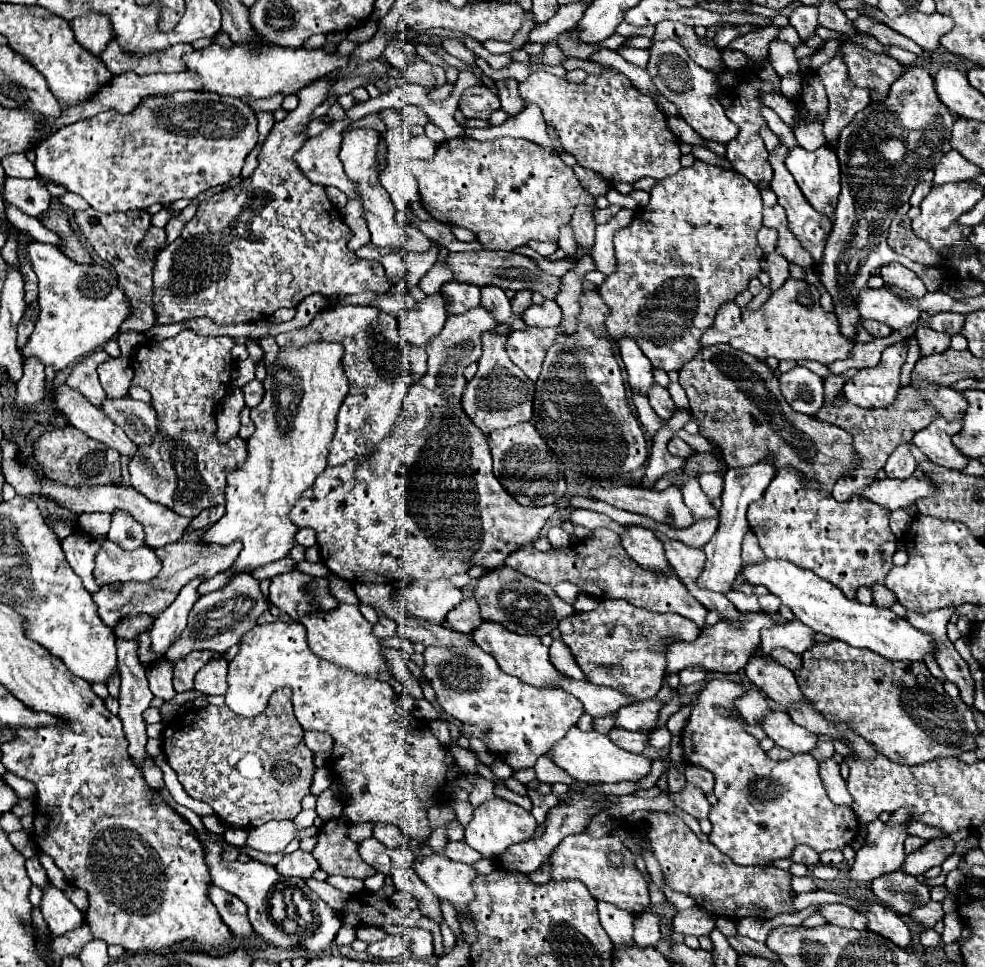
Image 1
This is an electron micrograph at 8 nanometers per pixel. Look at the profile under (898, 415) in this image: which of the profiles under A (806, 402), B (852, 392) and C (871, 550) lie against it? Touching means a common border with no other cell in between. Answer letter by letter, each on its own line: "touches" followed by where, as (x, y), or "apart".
A: touches (818, 408)
B: touches (869, 407)
C: touches (844, 500)

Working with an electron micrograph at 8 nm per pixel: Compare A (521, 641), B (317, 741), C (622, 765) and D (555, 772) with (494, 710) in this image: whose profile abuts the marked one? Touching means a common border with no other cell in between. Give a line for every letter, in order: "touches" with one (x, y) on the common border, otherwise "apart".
A: touches (507, 672)
B: apart
C: touches (561, 738)
D: touches (539, 757)

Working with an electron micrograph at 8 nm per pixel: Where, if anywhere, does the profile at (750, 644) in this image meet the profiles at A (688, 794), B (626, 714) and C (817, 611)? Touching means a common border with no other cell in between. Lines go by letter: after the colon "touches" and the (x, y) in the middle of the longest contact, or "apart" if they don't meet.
A: apart
B: apart
C: apart

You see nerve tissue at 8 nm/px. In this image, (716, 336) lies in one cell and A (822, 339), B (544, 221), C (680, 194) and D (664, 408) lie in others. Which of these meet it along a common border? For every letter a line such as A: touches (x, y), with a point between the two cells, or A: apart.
A: touches (744, 325)
B: apart
C: touches (713, 322)
D: apart

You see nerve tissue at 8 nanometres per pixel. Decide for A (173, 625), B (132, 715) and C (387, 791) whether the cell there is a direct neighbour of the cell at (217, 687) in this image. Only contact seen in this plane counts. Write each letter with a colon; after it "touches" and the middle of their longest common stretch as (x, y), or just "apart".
A: apart
B: apart
C: touches (226, 679)

